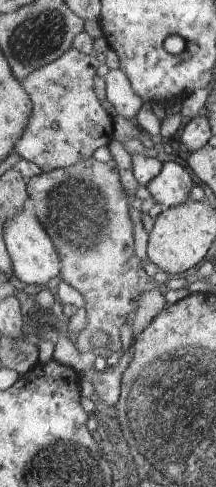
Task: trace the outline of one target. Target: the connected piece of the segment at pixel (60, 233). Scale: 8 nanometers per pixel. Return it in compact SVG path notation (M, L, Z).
M84 159L83 162L56 169L48 175L42 172L40 177L27 179L27 188L29 197L36 199L36 215L40 215L40 223L44 223L48 231L52 231L52 239L56 239L56 247L60 247L60 255L64 255L64 247L68 247L61 277L85 297L84 308L87 310L89 324L84 338L81 339L82 343L89 343L96 331L104 331L112 339L110 352L122 351L122 339L120 339L122 327L130 322L132 314L138 311L138 303L144 293L150 293L154 289L161 292L171 288L189 289L186 280L180 275L170 277L170 280L162 284L146 273L144 269L146 262L136 255L134 221L130 217L128 195L120 181L120 173L113 159L107 163L100 162L100 159Z

